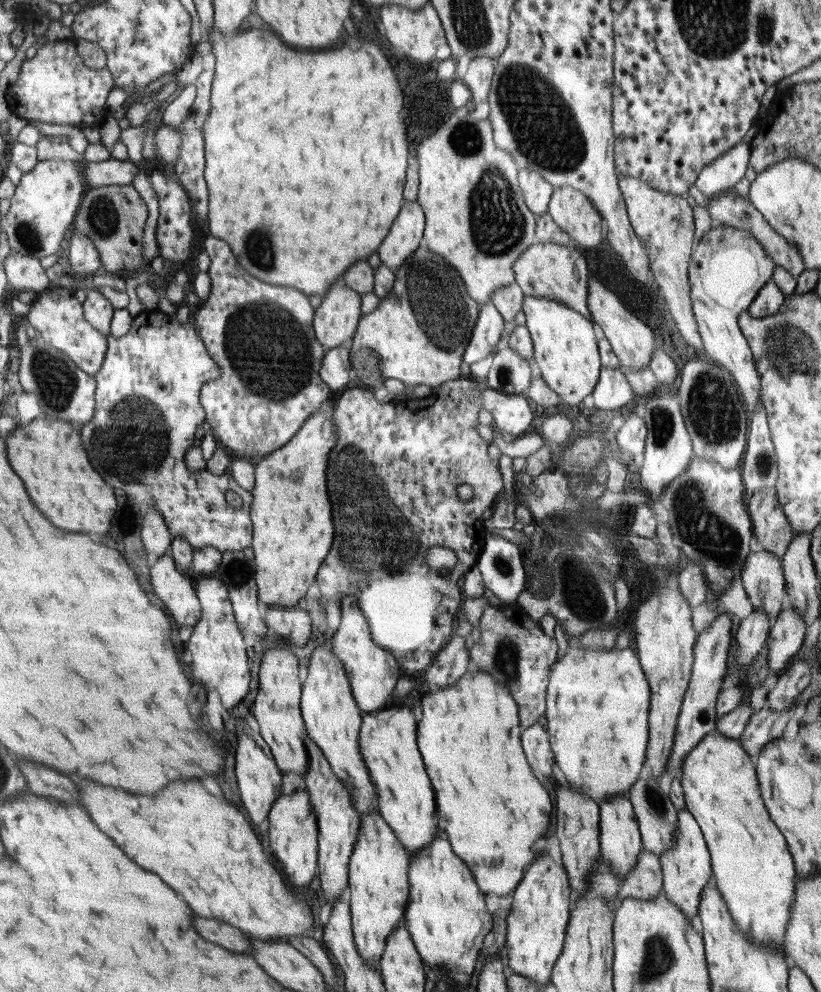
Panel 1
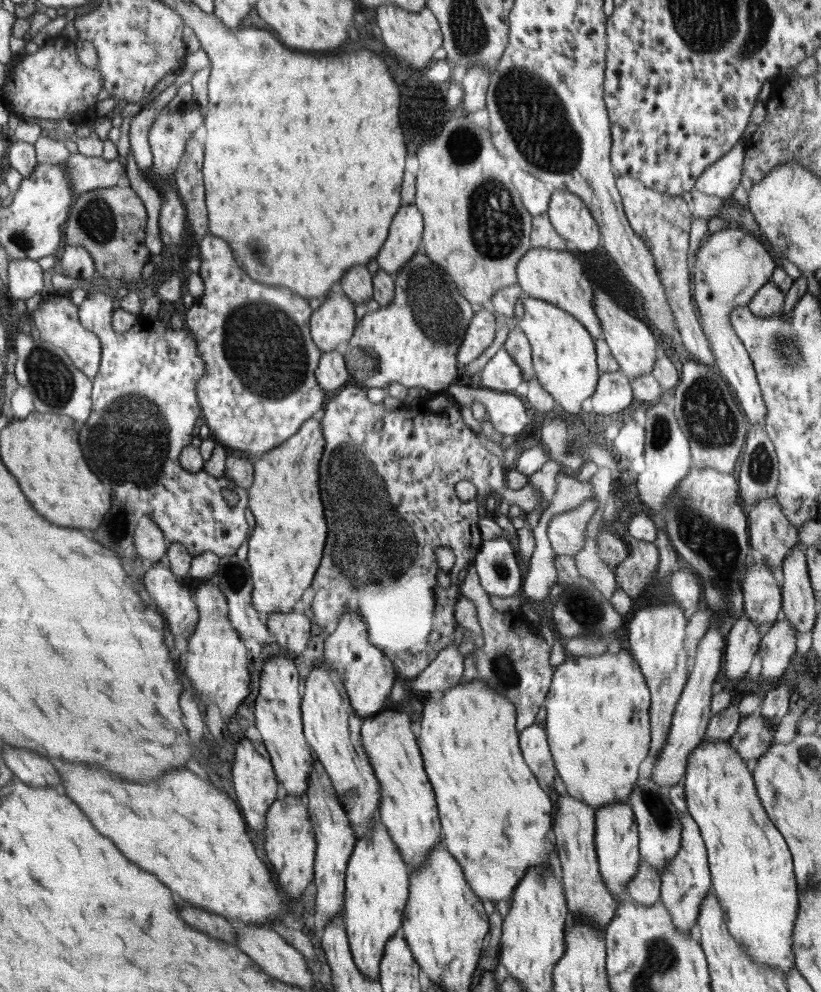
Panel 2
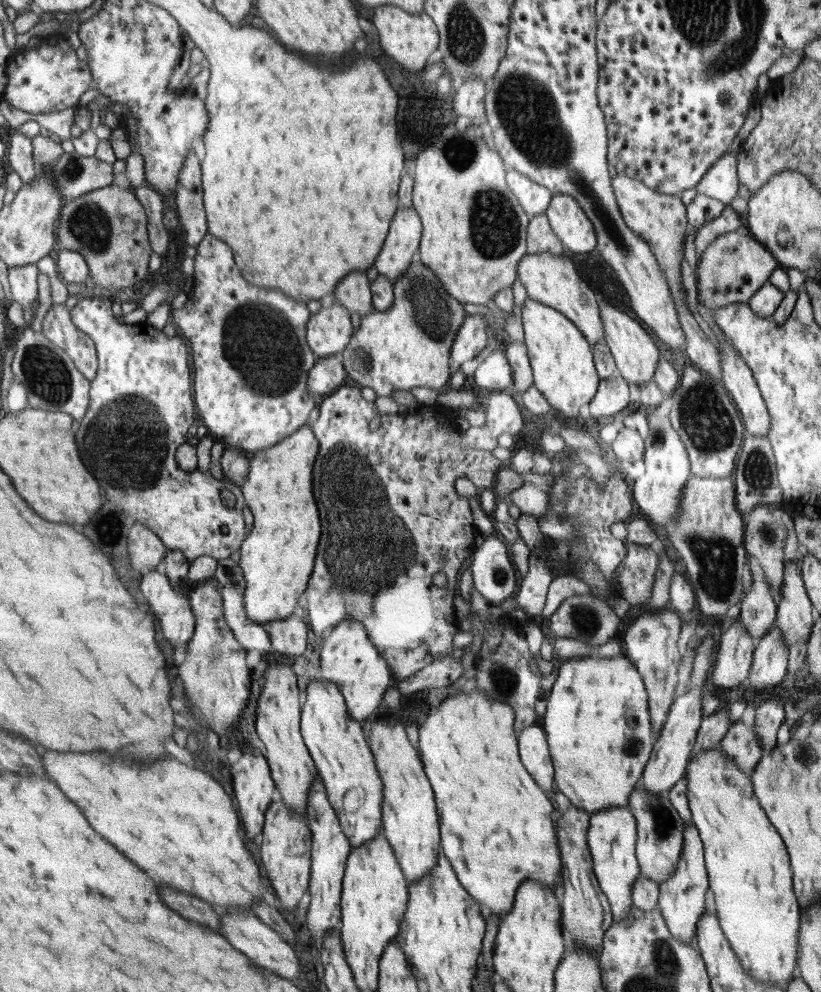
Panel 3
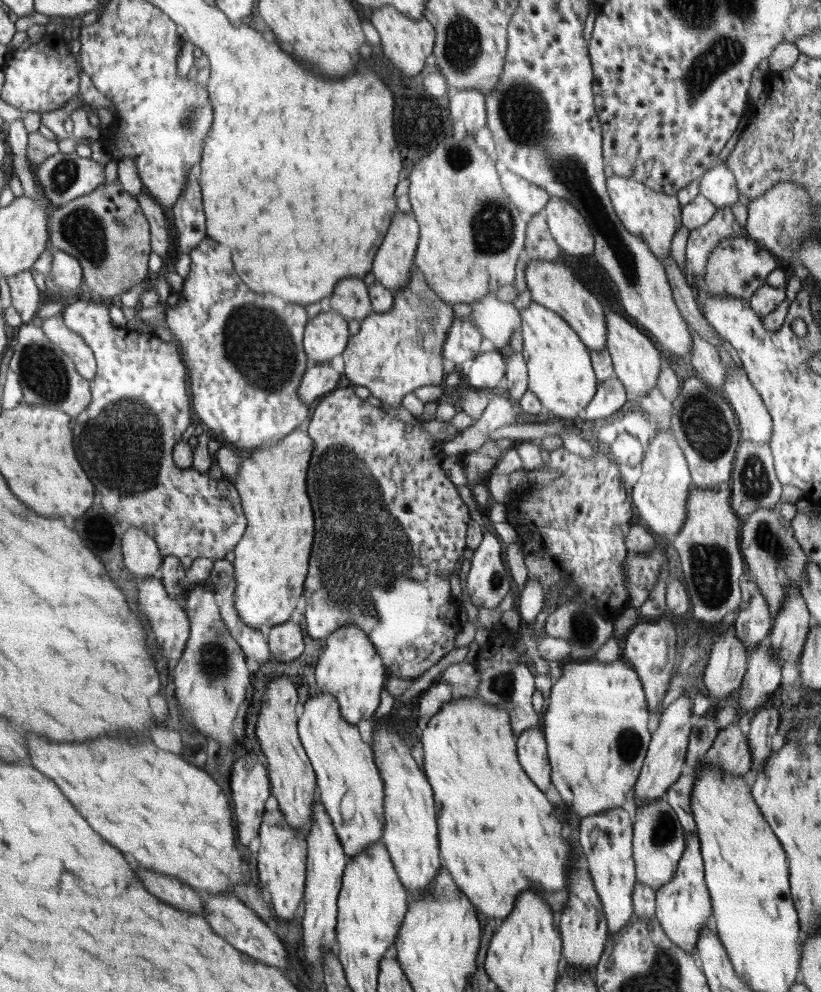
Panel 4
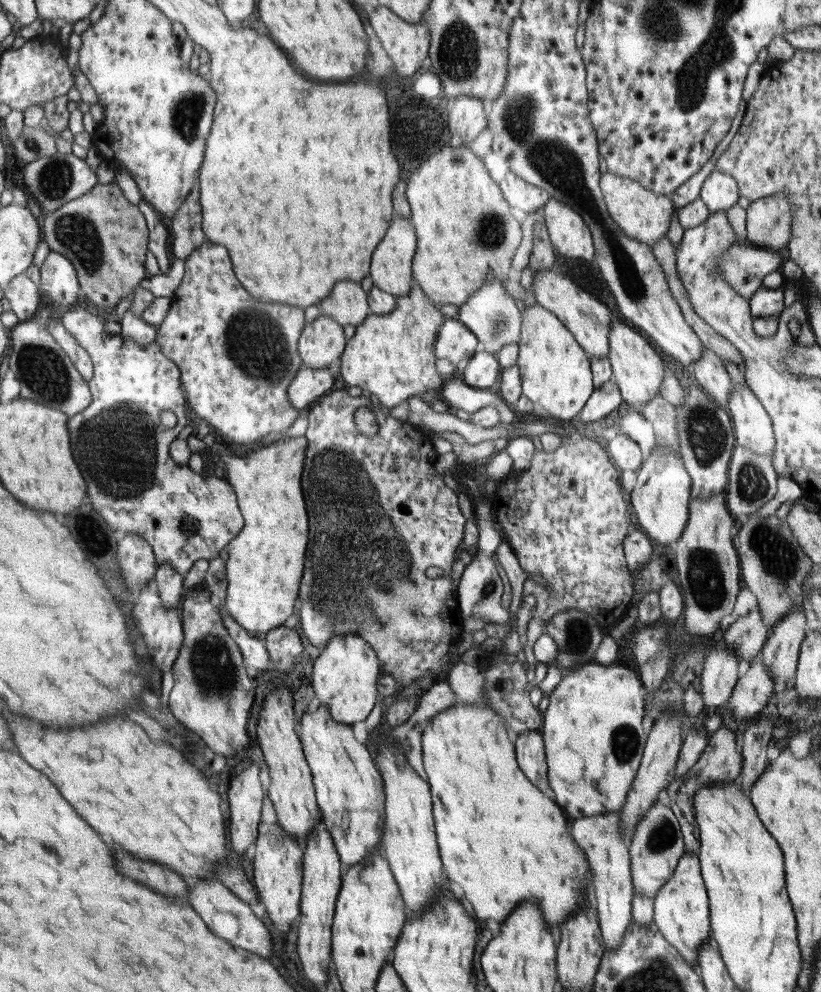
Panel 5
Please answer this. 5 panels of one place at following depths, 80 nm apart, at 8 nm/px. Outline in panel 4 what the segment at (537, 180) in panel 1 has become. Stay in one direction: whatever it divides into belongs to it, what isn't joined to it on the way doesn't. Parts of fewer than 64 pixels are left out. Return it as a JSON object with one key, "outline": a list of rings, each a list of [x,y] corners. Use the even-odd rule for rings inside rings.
{"outline":[[[508,172],[508,176],[502,176],[502,186],[505,193],[511,198],[511,201],[522,210],[528,212],[530,216],[543,214],[547,202],[552,197],[547,190],[522,180],[520,176]]]}

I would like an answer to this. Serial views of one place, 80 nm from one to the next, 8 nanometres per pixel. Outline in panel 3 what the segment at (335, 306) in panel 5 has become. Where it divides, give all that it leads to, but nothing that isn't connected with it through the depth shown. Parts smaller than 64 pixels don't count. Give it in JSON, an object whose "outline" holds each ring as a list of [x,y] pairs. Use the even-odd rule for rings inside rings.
{"outline":[[[366,272],[348,273],[348,276],[341,278],[334,291],[335,300],[342,303],[351,314],[357,313],[362,318],[374,311],[371,282],[368,281]]]}

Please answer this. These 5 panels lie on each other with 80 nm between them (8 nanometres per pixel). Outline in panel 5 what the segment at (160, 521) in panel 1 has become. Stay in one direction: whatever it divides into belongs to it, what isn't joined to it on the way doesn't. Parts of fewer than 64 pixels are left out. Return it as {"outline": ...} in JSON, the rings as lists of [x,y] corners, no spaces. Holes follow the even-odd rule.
{"outline":[[[126,534],[118,539],[118,564],[122,577],[130,588],[143,589],[156,576],[157,560],[153,546],[138,534]]]}

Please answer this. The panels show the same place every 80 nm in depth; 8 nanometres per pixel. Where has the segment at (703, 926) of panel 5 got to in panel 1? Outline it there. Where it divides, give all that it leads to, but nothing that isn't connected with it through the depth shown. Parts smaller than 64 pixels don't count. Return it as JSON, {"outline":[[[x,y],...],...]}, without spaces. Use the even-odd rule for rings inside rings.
{"outline":[[[686,809],[677,814],[677,829],[674,844],[666,849],[660,856],[663,872],[663,891],[668,900],[677,904],[691,922],[695,914],[699,914],[700,897],[703,888],[708,884],[713,874],[711,867],[711,854],[707,842],[703,837],[697,820]]]}

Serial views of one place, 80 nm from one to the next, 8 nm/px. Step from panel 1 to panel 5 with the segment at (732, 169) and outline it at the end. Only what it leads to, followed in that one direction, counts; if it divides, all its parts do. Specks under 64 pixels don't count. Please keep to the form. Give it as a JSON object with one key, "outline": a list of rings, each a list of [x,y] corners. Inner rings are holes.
{"outline":[[[715,169],[703,182],[699,197],[706,203],[711,214],[727,211],[738,202],[739,188],[733,176]]]}

